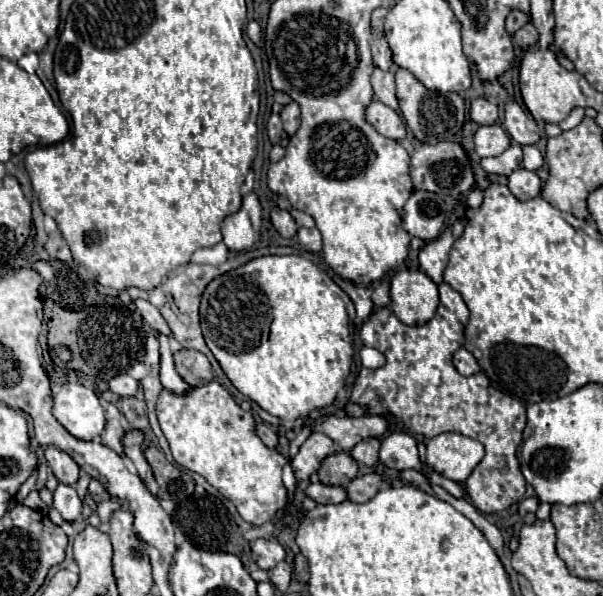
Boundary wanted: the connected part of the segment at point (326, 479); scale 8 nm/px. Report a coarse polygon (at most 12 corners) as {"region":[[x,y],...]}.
{"region":[[348,452],[330,454],[318,470],[320,482],[346,486],[358,464]]}

